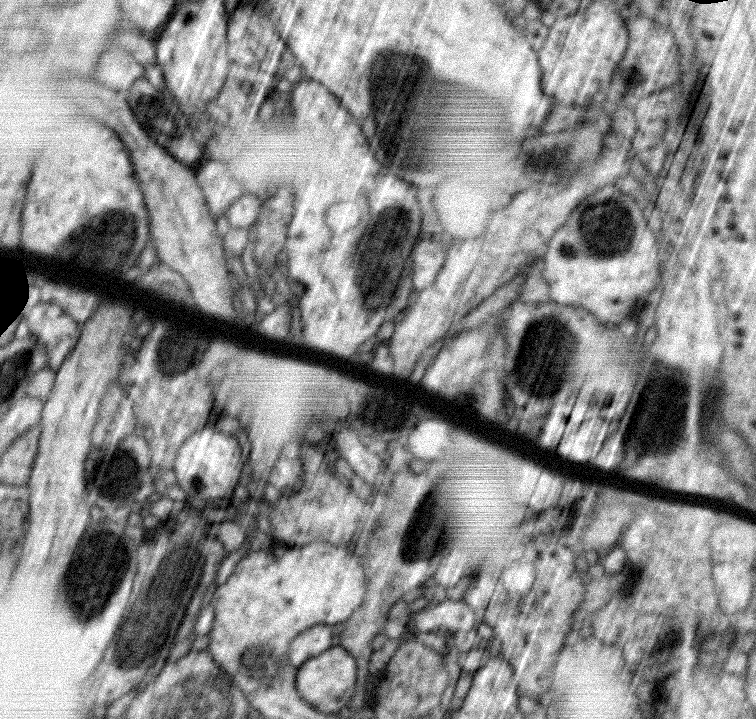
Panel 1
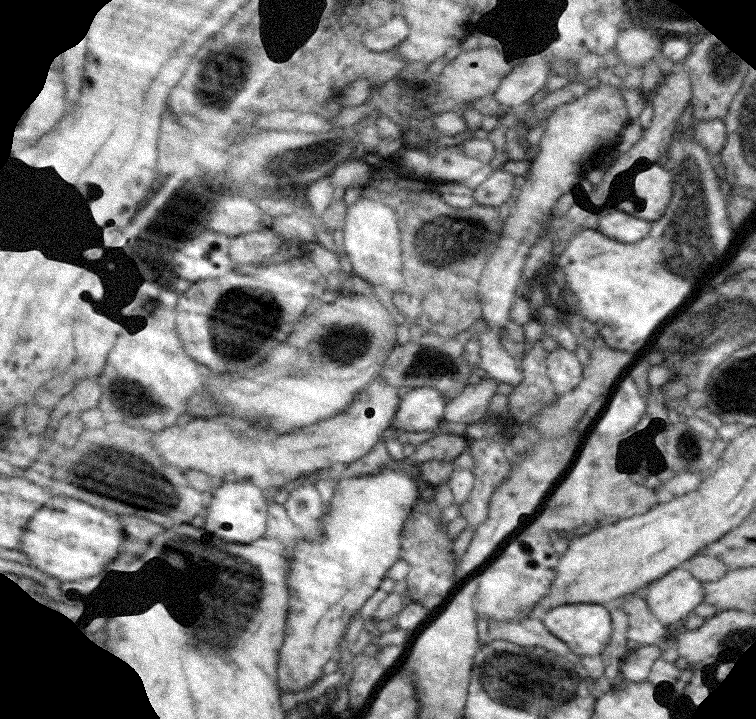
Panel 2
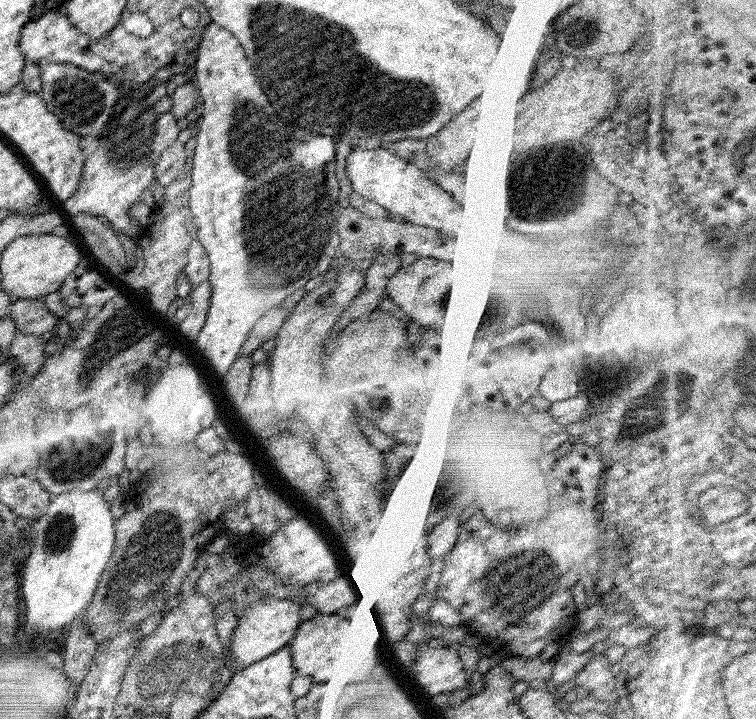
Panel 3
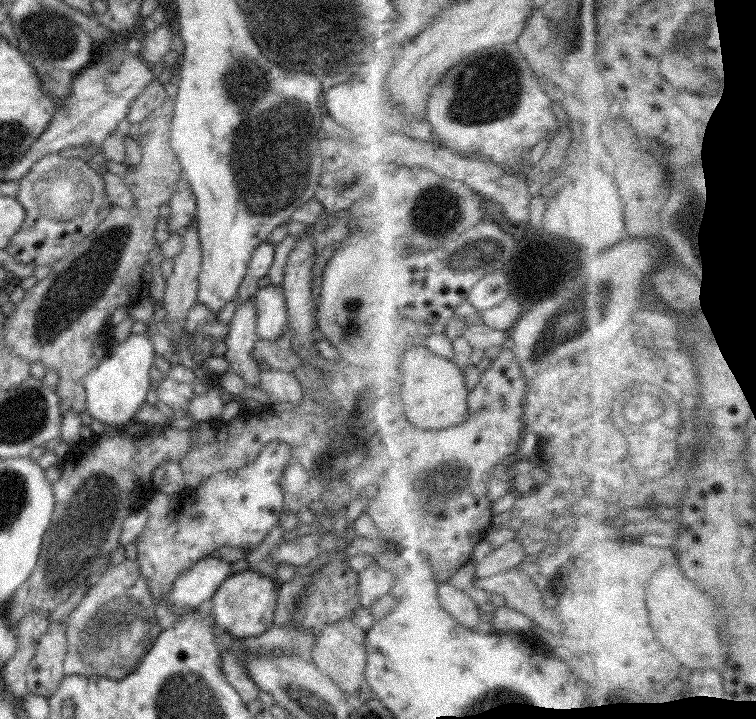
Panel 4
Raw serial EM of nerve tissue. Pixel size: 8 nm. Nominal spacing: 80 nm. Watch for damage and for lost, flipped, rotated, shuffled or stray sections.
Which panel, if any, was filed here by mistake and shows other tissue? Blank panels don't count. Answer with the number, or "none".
none

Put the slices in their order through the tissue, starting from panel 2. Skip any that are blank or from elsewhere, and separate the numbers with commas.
2, 1, 4, 3

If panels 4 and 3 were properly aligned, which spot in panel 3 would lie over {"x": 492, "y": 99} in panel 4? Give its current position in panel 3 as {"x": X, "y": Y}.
{"x": 554, "y": 197}

